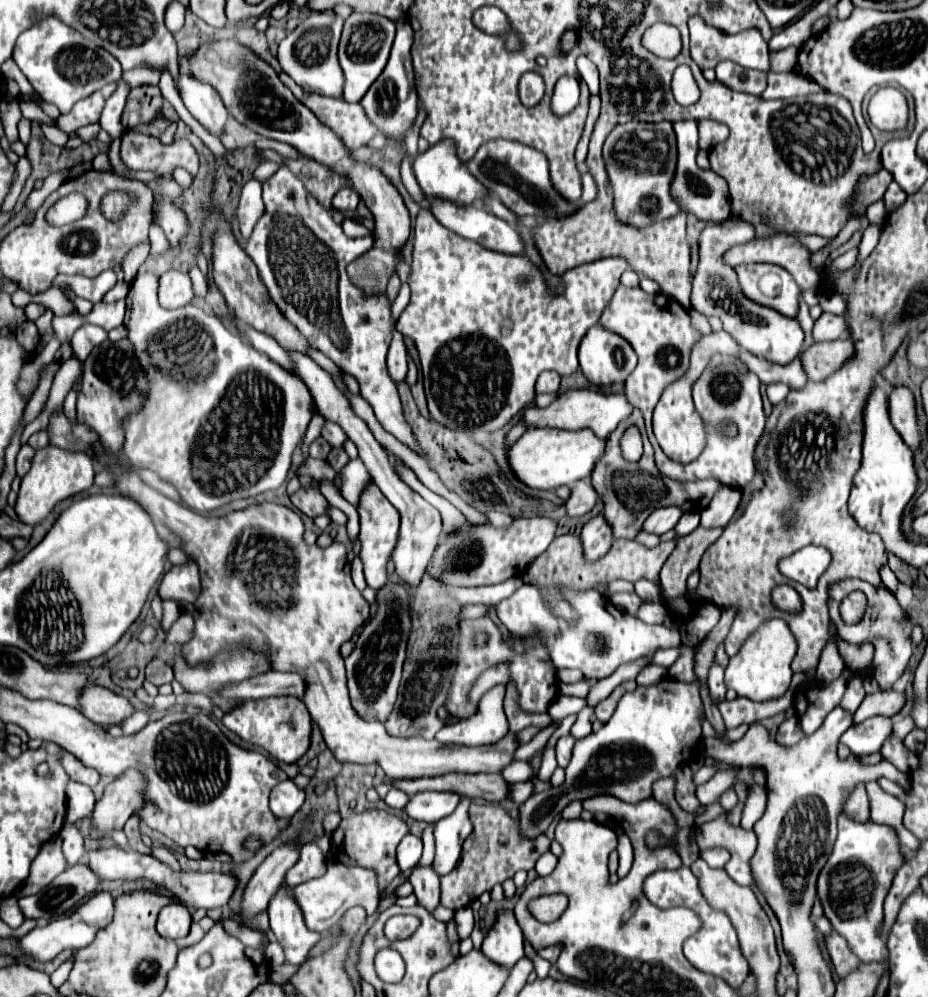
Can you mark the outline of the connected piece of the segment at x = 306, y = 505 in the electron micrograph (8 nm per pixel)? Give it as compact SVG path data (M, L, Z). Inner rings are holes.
M300 487L292 497L292 503L298 511L302 511L308 517L318 517L322 513L326 513L326 509L330 507L328 501L324 499L324 495L320 493L318 487Z

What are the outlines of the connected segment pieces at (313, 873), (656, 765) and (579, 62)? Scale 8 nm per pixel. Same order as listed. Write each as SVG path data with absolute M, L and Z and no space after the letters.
M304 843L302 845L302 857L298 859L298 863L286 873L286 883L290 887L296 887L304 881L322 877L326 869L326 857L320 851L320 847L316 843Z
M666 677L656 685L636 687L626 693L618 701L614 717L602 725L598 733L588 735L574 745L564 785L534 793L520 805L520 835L536 839L548 829L552 817L558 817L574 799L582 801L592 795L608 793L622 801L636 803L650 797L652 783L660 777L670 777L674 769L688 761L696 751L702 737L700 715L702 701L696 683L680 683Z
M580 56L576 60L577 69L581 75L581 78L588 85L591 95L599 95L599 72L597 67L590 62L590 60L585 56Z

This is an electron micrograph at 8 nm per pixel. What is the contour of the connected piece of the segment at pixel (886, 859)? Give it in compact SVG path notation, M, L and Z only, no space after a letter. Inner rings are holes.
M844 815L838 817L838 839L834 845L834 853L830 855L828 863L824 865L824 869L818 877L818 899L822 901L824 915L830 919L836 933L840 933L848 941L848 947L852 949L852 953L856 953L856 957L860 957L862 963L888 959L886 943L878 937L876 929L882 923L882 905L884 905L884 899L892 885L892 879L896 875L896 869L900 869L900 865L904 865L904 861L906 861L906 857L900 849L898 835L892 827L872 823L872 821L870 823L854 823Z

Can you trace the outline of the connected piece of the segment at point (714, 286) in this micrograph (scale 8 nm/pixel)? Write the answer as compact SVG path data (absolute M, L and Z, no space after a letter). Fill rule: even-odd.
M728 219L724 225L716 227L706 227L700 237L698 237L698 269L692 279L694 289L692 289L692 307L704 315L714 315L722 321L724 331L734 337L734 341L758 355L764 357L772 363L786 365L794 361L802 349L804 341L804 331L796 319L784 317L766 305L756 305L754 301L748 301L740 289L738 277L734 267L726 265L722 261L724 253L736 245L744 245L754 239L754 229L750 223L742 219Z

